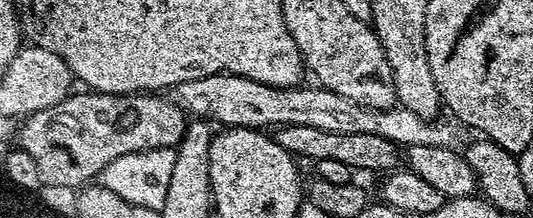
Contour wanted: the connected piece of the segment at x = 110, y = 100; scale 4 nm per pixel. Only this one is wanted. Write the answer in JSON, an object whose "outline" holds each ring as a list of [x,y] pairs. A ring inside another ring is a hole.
{"outline":[[[81,91],[82,93],[75,92],[63,99],[56,106],[52,106],[50,109],[40,110],[36,114],[27,116],[21,123],[23,123],[21,129],[19,126],[16,138],[18,137],[19,148],[30,154],[30,157],[34,158],[35,165],[38,166],[41,182],[46,186],[60,187],[62,189],[68,189],[70,187],[79,188],[88,182],[91,182],[94,178],[97,178],[100,171],[110,163],[110,161],[117,160],[119,156],[128,156],[130,153],[149,151],[154,148],[175,148],[181,142],[187,126],[187,118],[185,112],[181,111],[171,100],[158,96],[154,93],[137,93],[134,95],[116,95],[116,94],[102,94],[100,92],[93,91]]]}

